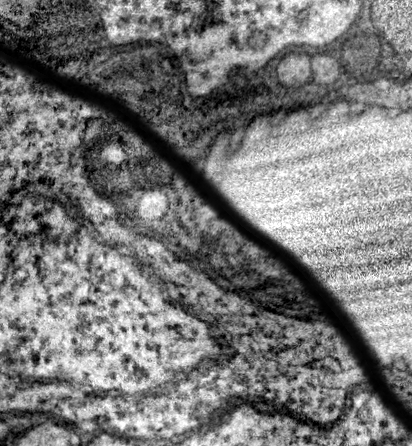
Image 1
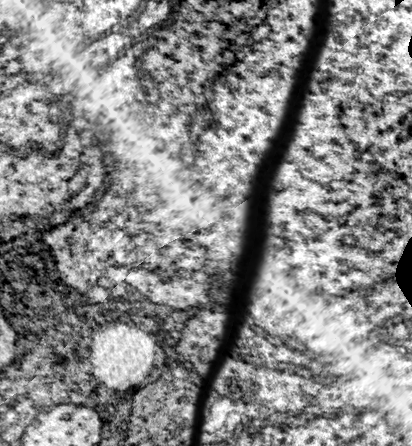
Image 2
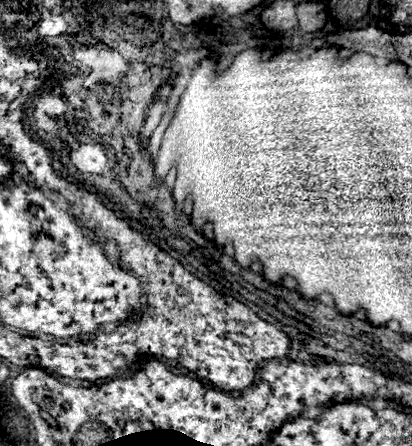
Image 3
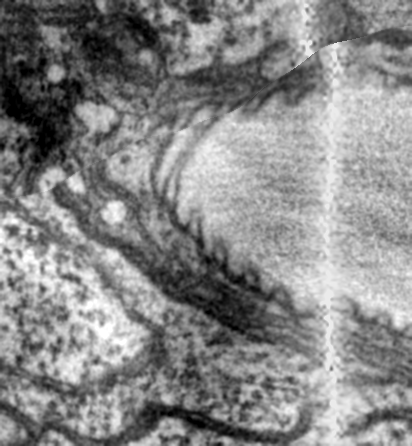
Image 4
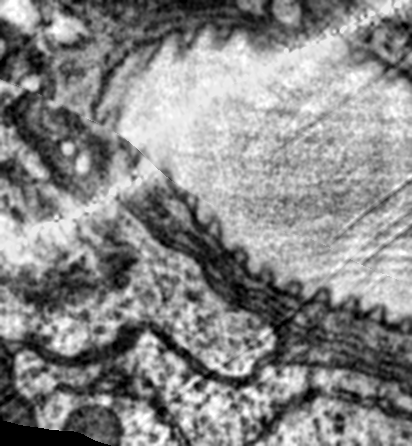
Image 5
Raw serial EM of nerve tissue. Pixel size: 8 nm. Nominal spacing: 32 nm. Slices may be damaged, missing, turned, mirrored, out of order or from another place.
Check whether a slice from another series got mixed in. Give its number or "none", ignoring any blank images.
2

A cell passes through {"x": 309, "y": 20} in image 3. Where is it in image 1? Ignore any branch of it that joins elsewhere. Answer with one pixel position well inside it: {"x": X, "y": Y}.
{"x": 326, "y": 71}

